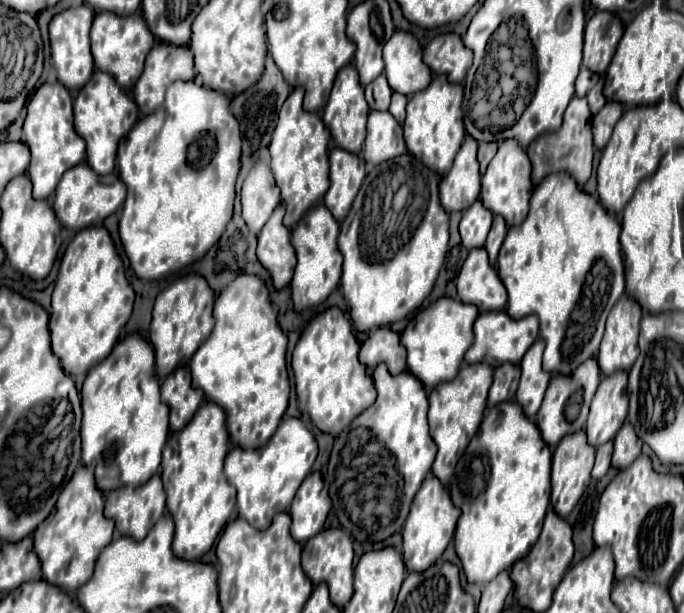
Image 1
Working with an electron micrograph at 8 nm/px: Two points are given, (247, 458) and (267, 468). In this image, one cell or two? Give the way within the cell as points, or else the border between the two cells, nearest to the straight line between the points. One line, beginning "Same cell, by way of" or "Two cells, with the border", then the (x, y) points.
Same cell, by way of (256, 468)

